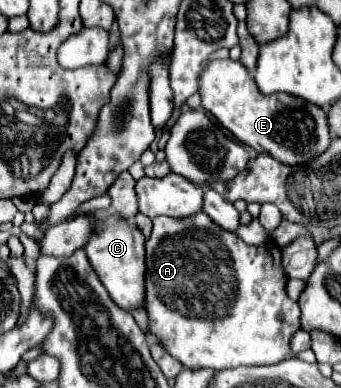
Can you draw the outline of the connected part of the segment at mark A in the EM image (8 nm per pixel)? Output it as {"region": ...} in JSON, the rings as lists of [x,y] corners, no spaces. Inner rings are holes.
{"region":[[[199,213],[191,215],[187,219],[169,219],[169,217],[157,217],[153,219],[153,231],[149,239],[145,241],[145,311],[149,315],[149,335],[157,337],[157,341],[165,347],[169,355],[173,355],[177,361],[183,363],[187,369],[201,369],[209,367],[213,371],[223,371],[223,369],[233,369],[241,365],[273,365],[279,363],[281,359],[289,357],[289,341],[291,335],[301,327],[299,323],[299,305],[297,301],[291,301],[285,293],[287,285],[287,275],[281,267],[281,249],[277,243],[269,241],[265,245],[247,245],[243,239],[237,237],[237,233],[225,231],[217,223],[209,219],[209,215]]]}

